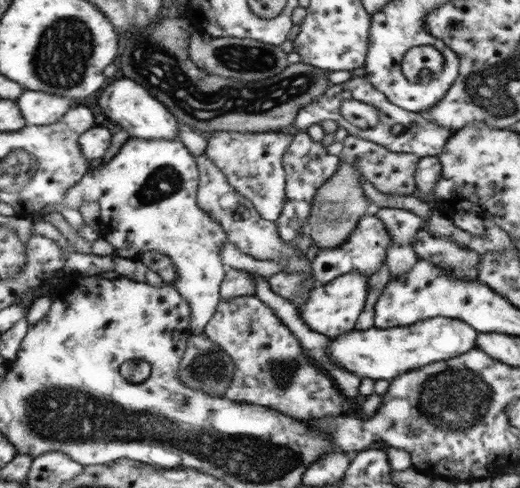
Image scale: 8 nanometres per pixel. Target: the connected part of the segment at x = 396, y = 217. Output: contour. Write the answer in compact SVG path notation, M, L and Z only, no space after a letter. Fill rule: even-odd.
M383 207L373 215L383 221L391 234L391 245L386 251L386 265L390 278L399 277L410 270L417 262L417 255L412 249L412 240L423 223L414 212L404 209Z

